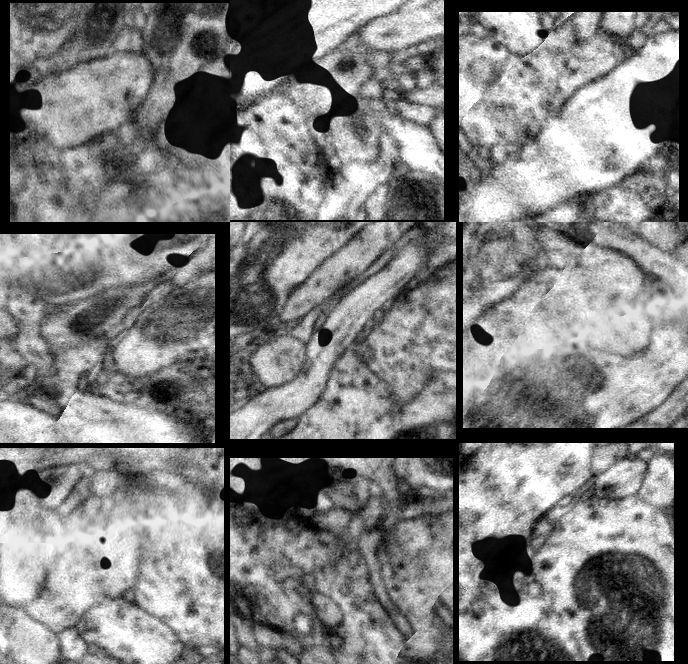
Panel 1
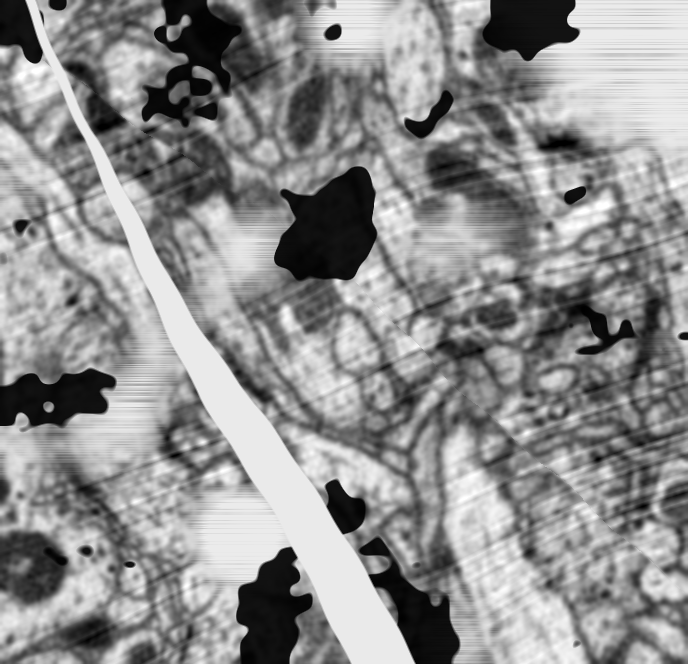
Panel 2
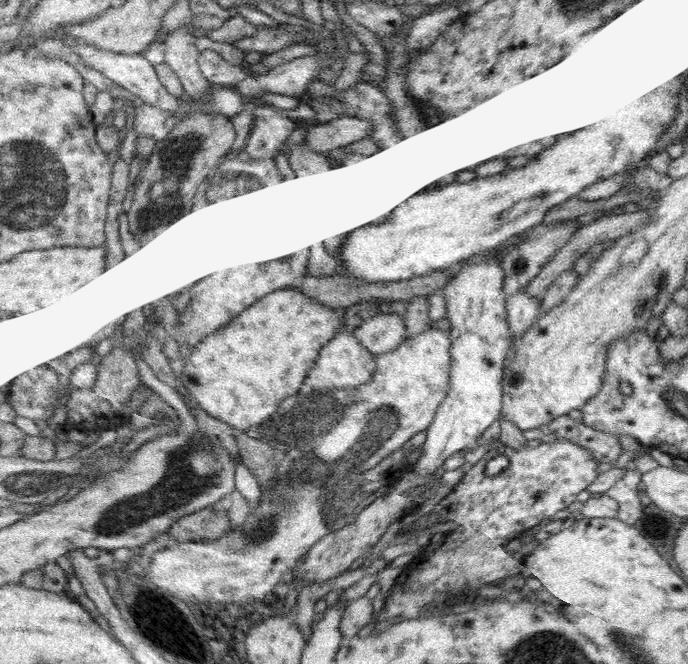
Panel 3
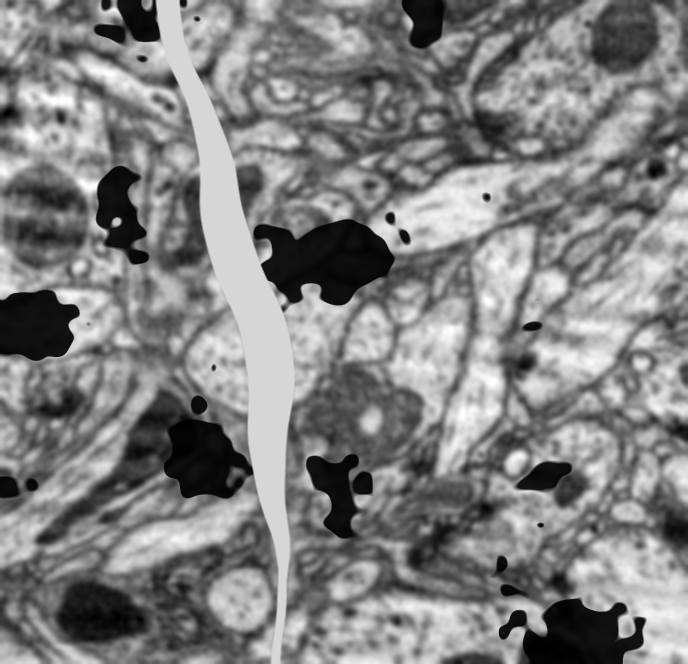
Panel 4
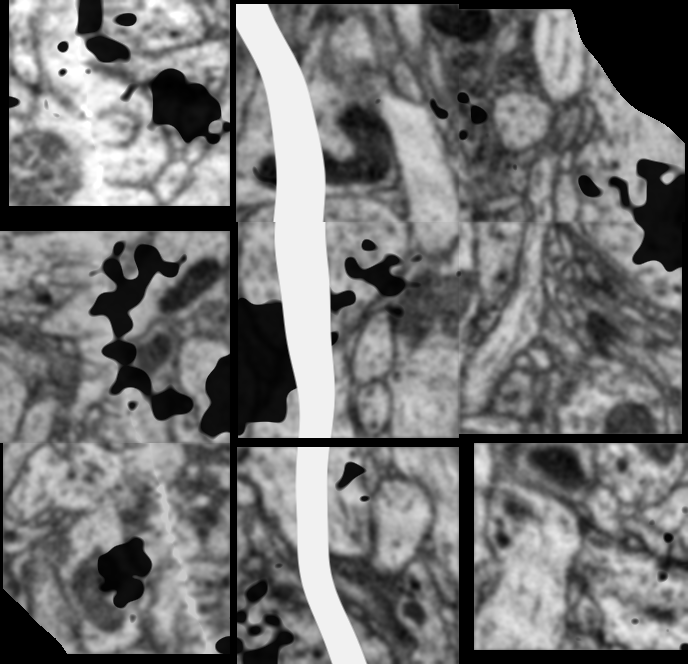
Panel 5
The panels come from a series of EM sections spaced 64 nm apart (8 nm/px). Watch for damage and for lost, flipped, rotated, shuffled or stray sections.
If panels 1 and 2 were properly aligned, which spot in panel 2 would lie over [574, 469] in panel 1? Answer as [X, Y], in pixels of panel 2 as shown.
[148, 538]

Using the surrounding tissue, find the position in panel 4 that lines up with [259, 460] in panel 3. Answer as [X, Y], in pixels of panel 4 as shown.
[225, 421]

